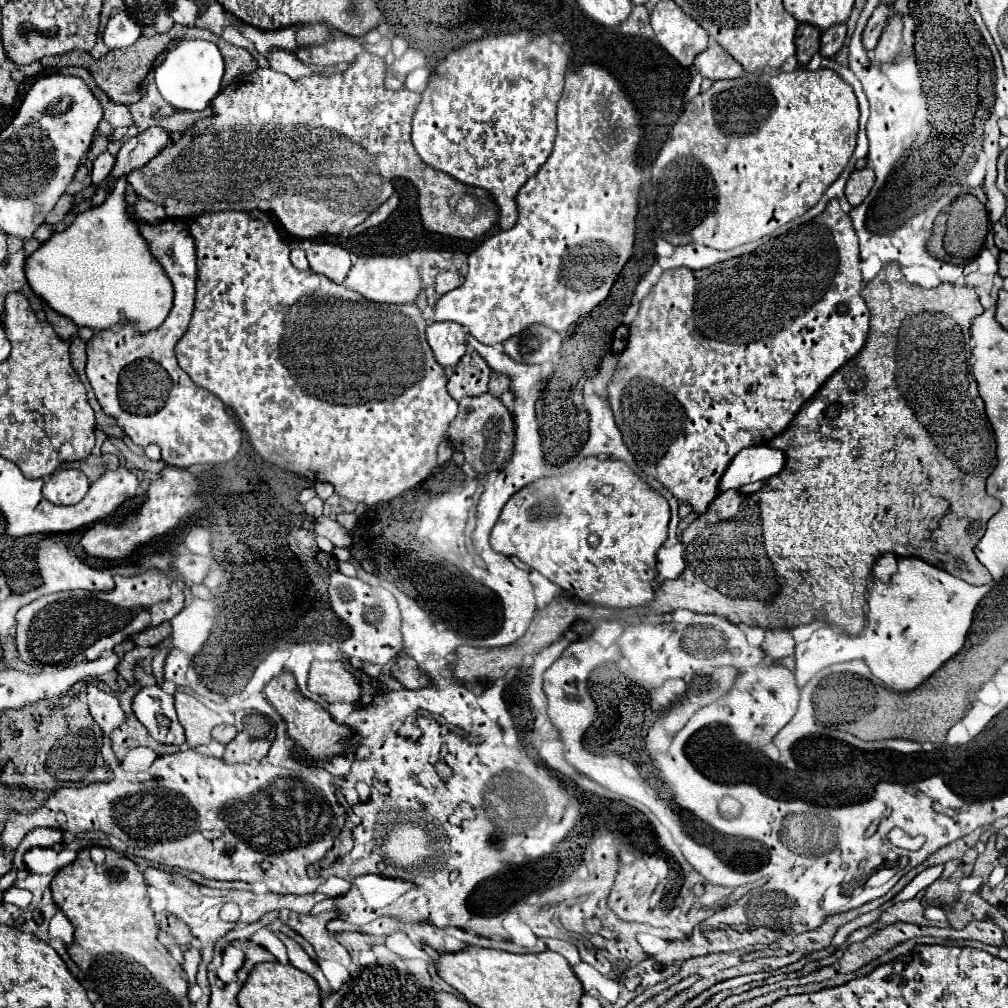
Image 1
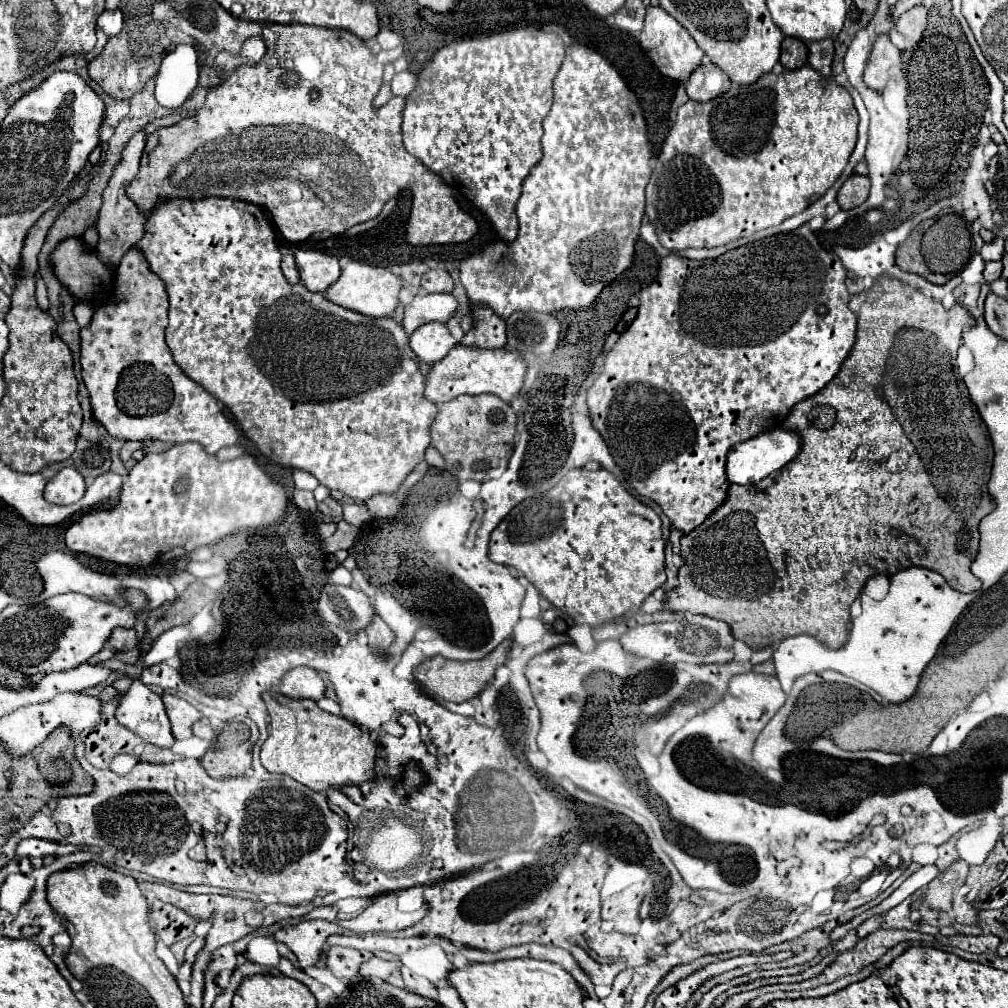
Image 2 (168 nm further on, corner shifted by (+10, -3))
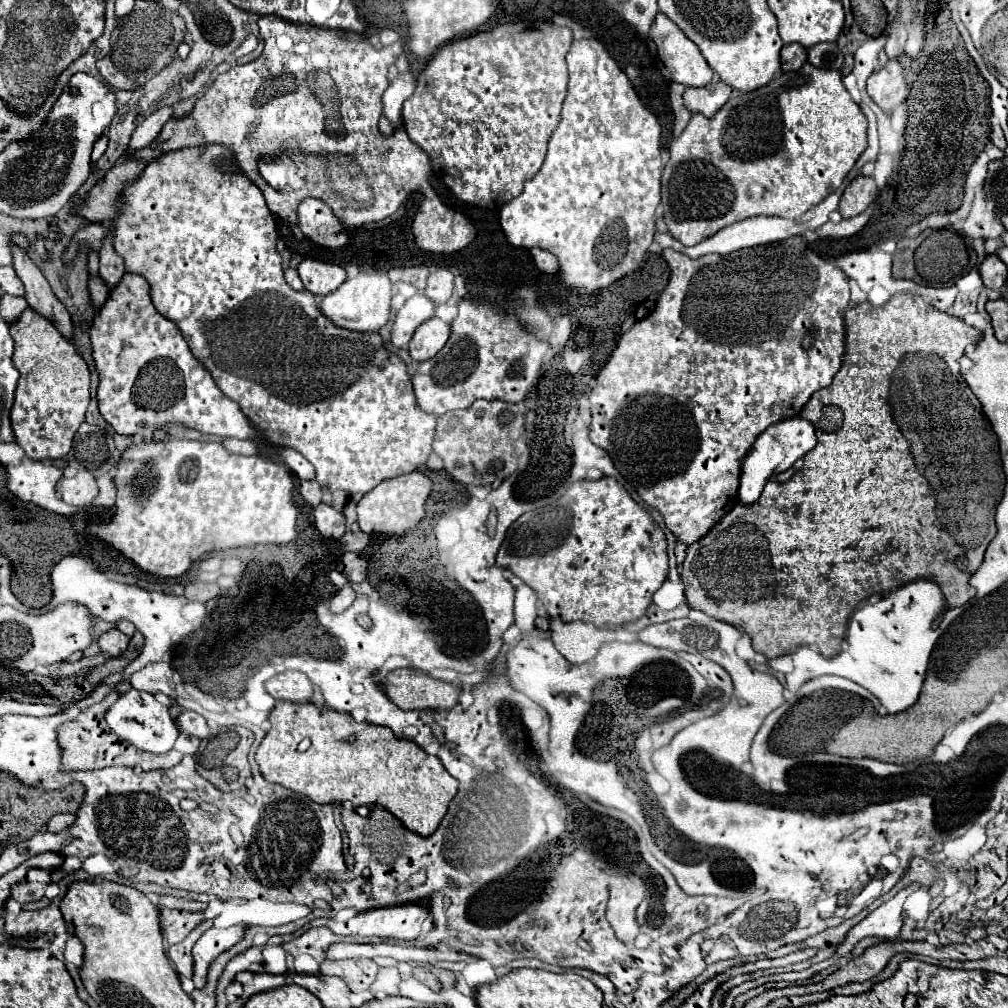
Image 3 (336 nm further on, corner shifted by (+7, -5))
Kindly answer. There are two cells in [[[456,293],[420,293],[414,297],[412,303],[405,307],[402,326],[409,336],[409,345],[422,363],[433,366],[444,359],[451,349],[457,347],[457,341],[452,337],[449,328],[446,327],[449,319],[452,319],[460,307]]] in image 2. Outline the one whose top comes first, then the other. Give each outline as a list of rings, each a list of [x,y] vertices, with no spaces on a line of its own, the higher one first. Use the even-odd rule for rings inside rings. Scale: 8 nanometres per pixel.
[[[420,293],[405,307],[402,326],[408,336],[430,322],[448,323],[460,307],[456,293]]]
[[[427,323],[409,335],[409,345],[417,359],[430,366],[444,359],[457,344],[445,323]]]

